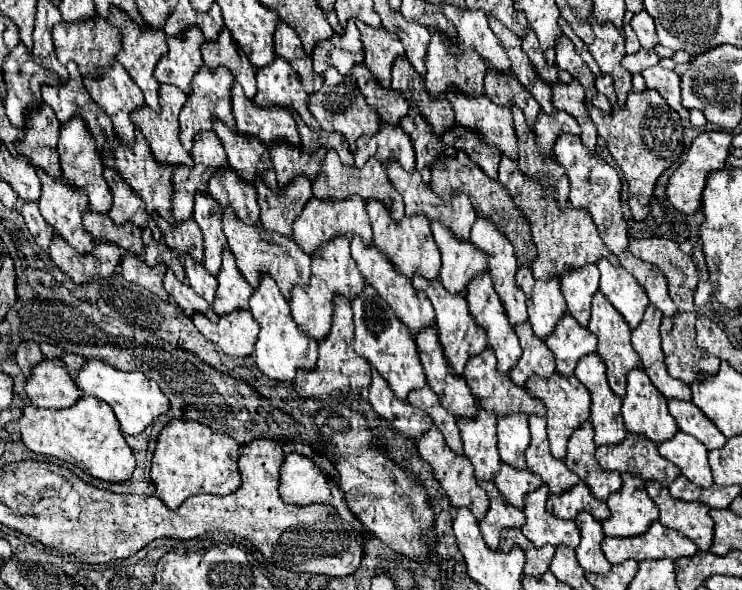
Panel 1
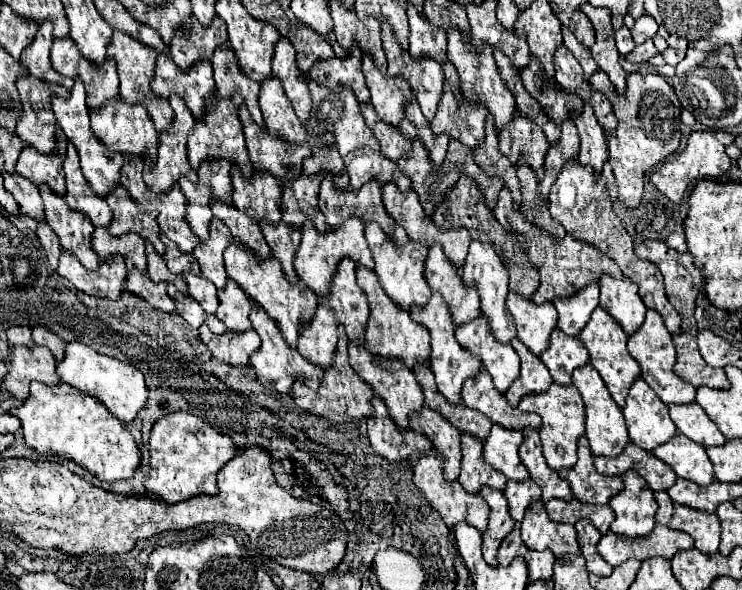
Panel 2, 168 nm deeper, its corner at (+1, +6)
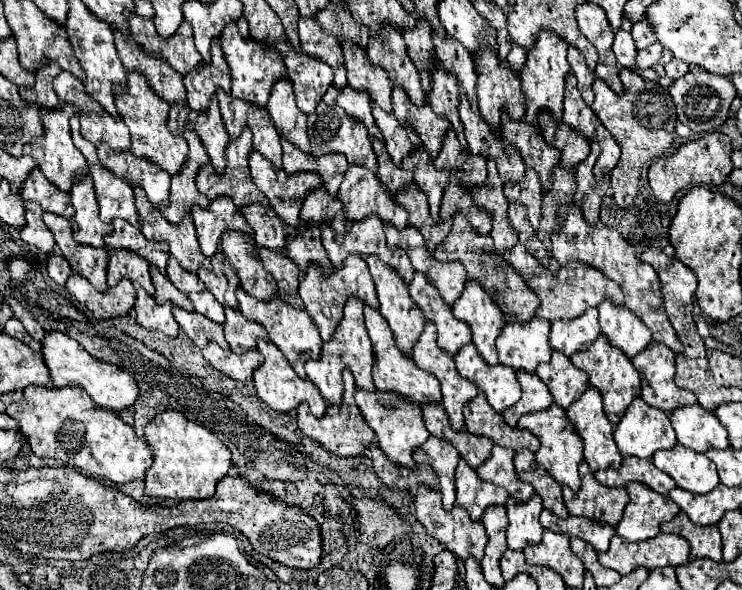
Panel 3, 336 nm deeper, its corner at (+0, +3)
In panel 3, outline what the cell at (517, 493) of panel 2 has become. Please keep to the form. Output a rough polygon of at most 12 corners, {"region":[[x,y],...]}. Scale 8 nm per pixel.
{"region":[[540,497],[506,503],[508,549],[542,541]]}

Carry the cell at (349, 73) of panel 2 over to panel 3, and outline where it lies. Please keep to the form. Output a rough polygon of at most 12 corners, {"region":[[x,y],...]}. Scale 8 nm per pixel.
{"region":[[328,89],[324,103],[338,105],[368,133],[384,141],[376,129],[372,107],[364,93]]}

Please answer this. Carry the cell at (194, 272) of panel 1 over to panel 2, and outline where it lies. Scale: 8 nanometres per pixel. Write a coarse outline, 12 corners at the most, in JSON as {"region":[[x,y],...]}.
{"region":[[183,272],[187,292],[207,314],[217,310],[217,288],[213,282]]}

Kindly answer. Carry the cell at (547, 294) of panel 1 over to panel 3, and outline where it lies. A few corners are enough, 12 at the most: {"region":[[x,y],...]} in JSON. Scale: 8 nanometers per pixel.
{"region":[[506,323],[496,341],[500,365],[534,373],[550,361],[550,323]]}

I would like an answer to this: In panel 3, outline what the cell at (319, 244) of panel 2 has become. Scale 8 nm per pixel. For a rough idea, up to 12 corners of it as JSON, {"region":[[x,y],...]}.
{"region":[[348,257],[328,277],[308,269],[300,299],[330,341],[354,297],[378,309],[362,257]]}

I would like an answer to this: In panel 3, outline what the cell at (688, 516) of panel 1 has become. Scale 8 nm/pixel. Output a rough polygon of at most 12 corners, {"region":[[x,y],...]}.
{"region":[[684,513],[660,525],[690,543],[690,561],[722,561],[718,527],[698,527]]}

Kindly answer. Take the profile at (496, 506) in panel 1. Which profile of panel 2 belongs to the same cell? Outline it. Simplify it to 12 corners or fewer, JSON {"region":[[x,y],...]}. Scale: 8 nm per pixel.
{"region":[[481,486],[491,506],[483,558],[497,566],[499,542],[517,526],[501,490]]}

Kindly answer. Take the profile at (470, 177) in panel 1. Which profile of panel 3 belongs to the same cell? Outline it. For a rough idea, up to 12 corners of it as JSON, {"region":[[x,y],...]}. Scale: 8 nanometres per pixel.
{"region":[[464,217],[438,245],[438,261],[460,261],[500,307],[528,323],[540,299],[492,253],[492,239]]}

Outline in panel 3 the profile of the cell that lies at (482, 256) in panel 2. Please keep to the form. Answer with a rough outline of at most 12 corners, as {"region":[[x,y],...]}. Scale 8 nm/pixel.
{"region":[[474,281],[452,307],[472,331],[488,365],[496,361],[496,337],[504,317]]}

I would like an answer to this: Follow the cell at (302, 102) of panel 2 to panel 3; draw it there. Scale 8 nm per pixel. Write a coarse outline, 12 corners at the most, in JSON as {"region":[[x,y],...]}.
{"region":[[290,81],[274,85],[266,111],[280,137],[308,155],[306,117]]}

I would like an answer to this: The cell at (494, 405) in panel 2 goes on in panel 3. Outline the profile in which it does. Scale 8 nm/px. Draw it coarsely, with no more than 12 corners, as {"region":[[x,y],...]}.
{"region":[[478,393],[466,407],[466,431],[512,451],[536,453],[532,433],[512,429]]}

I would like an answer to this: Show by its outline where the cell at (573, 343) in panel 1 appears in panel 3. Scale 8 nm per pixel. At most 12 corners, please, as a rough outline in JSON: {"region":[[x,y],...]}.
{"region":[[562,353],[536,375],[554,403],[568,409],[588,389],[588,377]]}

